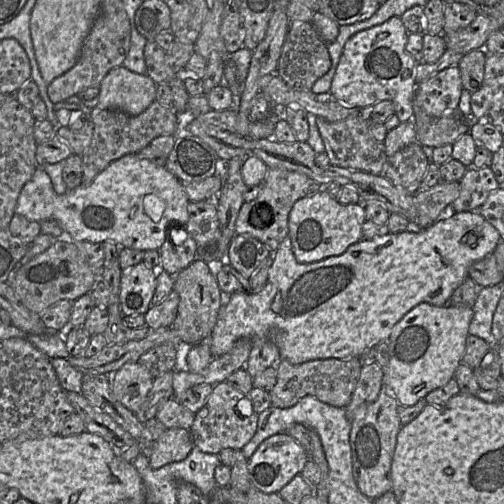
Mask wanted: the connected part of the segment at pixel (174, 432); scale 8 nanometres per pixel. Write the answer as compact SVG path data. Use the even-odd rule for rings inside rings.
M170 428L149 448L150 465L154 469L184 460L194 447L189 429Z

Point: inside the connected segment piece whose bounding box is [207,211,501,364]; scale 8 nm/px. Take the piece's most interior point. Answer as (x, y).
(338, 307)

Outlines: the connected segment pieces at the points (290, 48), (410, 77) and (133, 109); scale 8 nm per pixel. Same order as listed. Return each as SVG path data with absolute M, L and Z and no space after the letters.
M311 22L292 23L282 47L276 74L290 88L310 91L314 83L330 69L331 59L327 46Z
M398 16L356 33L344 46L330 93L351 109L391 101L401 123L413 121L413 101L417 86L415 68L418 62L405 49L408 35L409 32Z
M119 66L112 69L101 82L98 107L136 116L156 100L156 89L157 84L149 76Z

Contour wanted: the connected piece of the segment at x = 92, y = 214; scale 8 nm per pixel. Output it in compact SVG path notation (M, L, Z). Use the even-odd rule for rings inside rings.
M133 153L112 162L95 177L90 185L79 185L72 190L67 189L67 192L61 195L55 192L51 179L43 167L37 167L19 194L15 214L37 222L53 219L60 224L74 242L113 242L121 248L147 251L159 250L169 229L174 224L182 226L187 224L189 202L183 184L175 175L167 168L158 166L148 159L140 158L137 153Z

